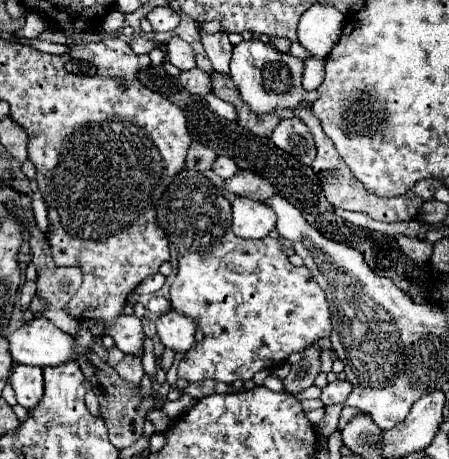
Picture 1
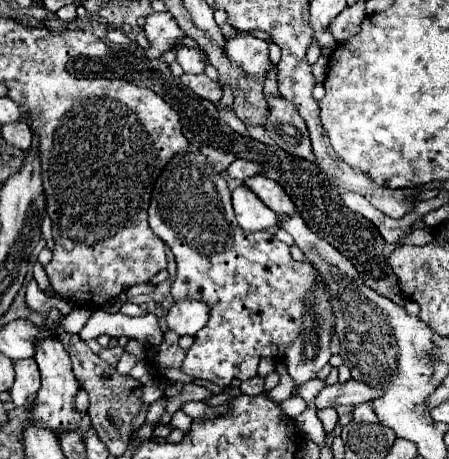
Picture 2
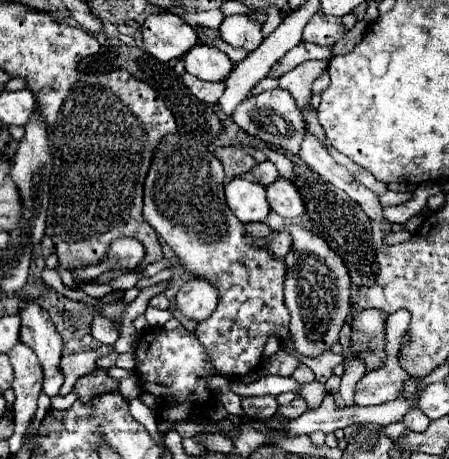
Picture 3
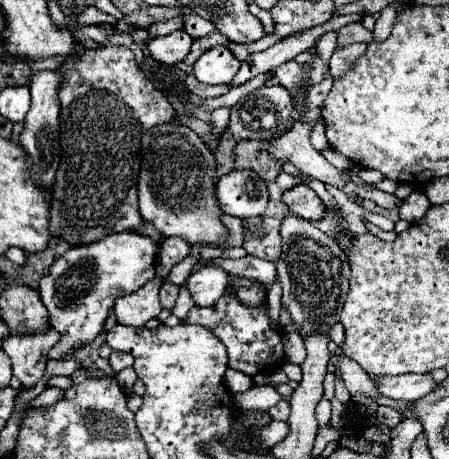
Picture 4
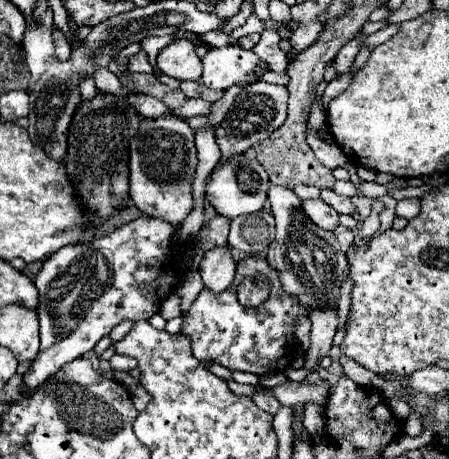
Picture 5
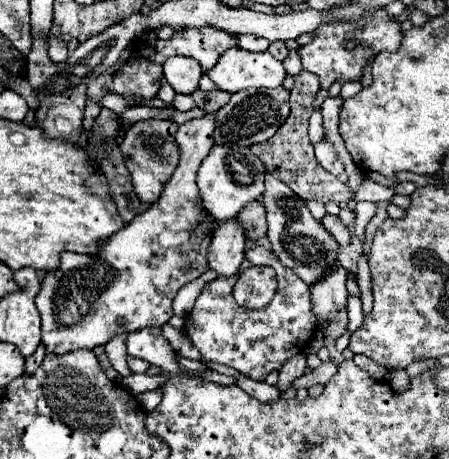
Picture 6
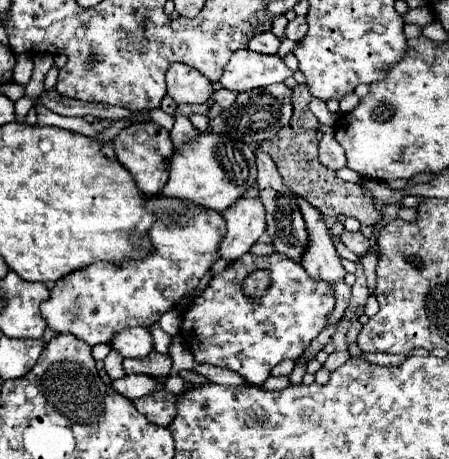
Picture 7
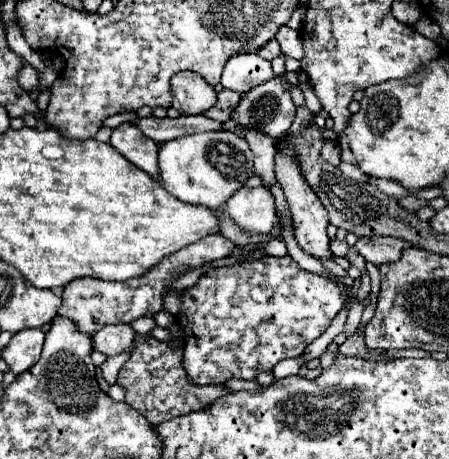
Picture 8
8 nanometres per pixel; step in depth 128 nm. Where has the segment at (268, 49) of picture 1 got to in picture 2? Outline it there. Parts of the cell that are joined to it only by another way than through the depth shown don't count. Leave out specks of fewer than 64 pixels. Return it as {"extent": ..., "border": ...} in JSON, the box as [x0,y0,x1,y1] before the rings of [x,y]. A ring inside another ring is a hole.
{"extent":[228,34,274,76],"border":[[[238,34],[228,40],[228,60],[236,64],[246,76],[268,76],[274,64],[268,58],[268,44],[264,40],[254,38],[252,34]]]}

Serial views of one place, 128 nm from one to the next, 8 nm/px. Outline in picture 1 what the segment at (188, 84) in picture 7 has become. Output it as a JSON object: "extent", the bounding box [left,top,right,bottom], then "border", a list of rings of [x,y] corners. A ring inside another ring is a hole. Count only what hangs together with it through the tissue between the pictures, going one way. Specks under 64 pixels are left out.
{"extent":[146,6,180,32],"border":[[[156,6],[146,18],[152,24],[154,32],[170,32],[180,22],[178,12],[174,12],[170,6]]]}

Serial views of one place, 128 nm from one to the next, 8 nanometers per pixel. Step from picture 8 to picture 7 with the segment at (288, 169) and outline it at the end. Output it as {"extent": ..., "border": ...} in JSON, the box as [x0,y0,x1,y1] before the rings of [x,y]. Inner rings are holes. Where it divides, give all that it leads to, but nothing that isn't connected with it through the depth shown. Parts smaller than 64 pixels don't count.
{"extent":[300,202,346,284],"border":[[[300,202],[300,210],[304,216],[304,222],[308,224],[308,234],[312,236],[312,248],[308,248],[308,256],[304,256],[304,270],[308,276],[316,282],[326,280],[328,284],[336,284],[346,276],[346,270],[340,262],[340,256],[332,244],[332,238],[328,234],[328,228],[316,208],[312,208],[308,202]]]}

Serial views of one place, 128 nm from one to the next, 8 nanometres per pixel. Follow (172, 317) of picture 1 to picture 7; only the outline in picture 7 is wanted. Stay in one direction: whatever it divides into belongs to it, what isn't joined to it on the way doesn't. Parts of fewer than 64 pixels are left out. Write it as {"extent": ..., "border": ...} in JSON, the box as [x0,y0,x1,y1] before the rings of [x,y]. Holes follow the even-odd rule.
{"extent":[218,198,266,264],"border":[[[240,198],[224,212],[224,218],[226,234],[218,244],[218,256],[230,264],[242,258],[266,230],[264,206],[260,200]]]}

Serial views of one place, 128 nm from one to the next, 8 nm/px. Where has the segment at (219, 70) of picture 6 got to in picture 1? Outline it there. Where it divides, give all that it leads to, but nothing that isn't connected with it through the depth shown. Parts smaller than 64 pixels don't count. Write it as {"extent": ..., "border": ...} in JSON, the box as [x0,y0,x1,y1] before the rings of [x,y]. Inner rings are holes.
{"extent":[166,38,196,70],"border":[[[170,38],[166,42],[166,52],[168,52],[168,60],[180,68],[180,70],[190,70],[196,66],[196,54],[192,50],[192,46],[188,42],[184,42],[182,38]]]}

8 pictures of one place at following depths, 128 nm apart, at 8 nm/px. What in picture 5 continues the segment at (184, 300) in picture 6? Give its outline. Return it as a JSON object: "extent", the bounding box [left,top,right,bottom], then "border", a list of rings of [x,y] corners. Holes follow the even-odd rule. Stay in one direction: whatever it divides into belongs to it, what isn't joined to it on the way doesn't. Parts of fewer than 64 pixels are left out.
{"extent":[160,294,180,320],"border":[[[170,294],[162,306],[160,306],[160,316],[164,320],[170,320],[170,318],[176,318],[180,316],[180,296],[178,294]]]}

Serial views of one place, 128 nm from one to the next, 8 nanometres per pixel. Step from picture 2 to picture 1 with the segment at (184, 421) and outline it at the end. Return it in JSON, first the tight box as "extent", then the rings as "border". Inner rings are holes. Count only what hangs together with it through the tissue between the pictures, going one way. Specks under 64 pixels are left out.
{"extent":[146,408,170,434],"border":[[[154,408],[154,410],[150,410],[150,412],[146,414],[146,420],[148,420],[148,422],[152,422],[152,424],[156,426],[156,432],[160,432],[160,434],[162,434],[162,432],[166,432],[166,428],[170,426],[170,420],[168,420],[160,410],[156,410],[156,408]]]}

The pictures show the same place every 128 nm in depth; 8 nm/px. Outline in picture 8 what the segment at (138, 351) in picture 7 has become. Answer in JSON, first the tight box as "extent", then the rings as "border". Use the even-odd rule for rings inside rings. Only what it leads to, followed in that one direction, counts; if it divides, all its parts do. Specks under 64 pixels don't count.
{"extent":[94,324,136,356],"border":[[[114,324],[108,328],[102,328],[100,332],[96,332],[94,340],[94,348],[104,352],[106,356],[114,356],[114,354],[122,354],[122,352],[132,352],[134,350],[134,342],[136,342],[136,332],[130,324]]]}

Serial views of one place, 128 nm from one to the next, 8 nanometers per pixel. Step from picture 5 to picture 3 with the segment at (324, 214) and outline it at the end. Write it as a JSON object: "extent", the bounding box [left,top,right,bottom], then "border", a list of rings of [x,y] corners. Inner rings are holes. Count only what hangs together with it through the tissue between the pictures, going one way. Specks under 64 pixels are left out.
{"extent":[266,178,304,218],"border":[[[278,178],[266,186],[266,198],[270,208],[284,218],[296,218],[304,214],[304,202],[300,200],[300,194],[284,178]]]}

